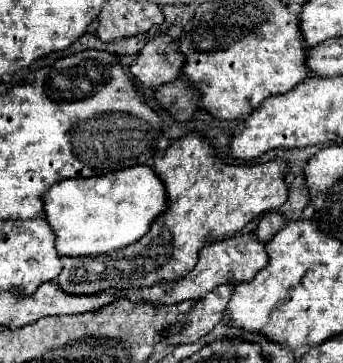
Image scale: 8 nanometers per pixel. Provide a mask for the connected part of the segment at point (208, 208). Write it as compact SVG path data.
M198 134L184 136L180 140L174 140L166 150L160 150L152 156L152 170L156 176L162 180L166 186L166 210L152 222L150 230L132 246L108 252L104 256L64 256L62 258L62 272L56 278L56 284L60 290L66 294L74 296L88 296L88 294L98 294L106 290L128 290L128 288L146 288L154 286L160 282L176 282L182 280L198 262L198 252L214 240L222 240L232 232L240 232L250 220L274 212L280 208L286 198L288 198L288 186L284 182L284 172L286 164L284 160L272 160L266 164L256 164L256 166L232 166L224 164L212 154L212 146L206 138Z

